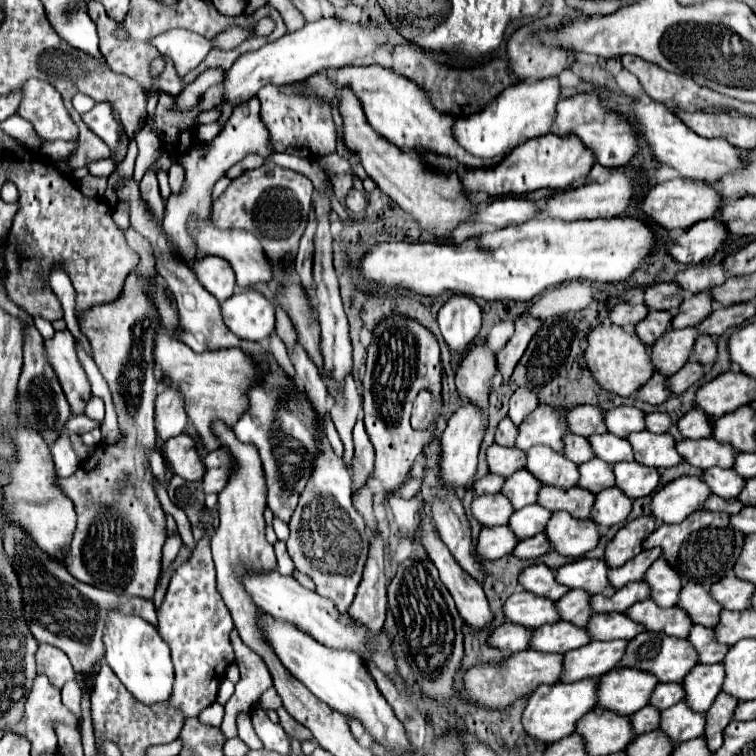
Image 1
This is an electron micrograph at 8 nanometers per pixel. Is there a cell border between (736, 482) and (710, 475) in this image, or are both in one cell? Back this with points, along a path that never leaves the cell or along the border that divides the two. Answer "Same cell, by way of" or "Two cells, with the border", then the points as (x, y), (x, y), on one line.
Same cell, by way of (721, 490)

